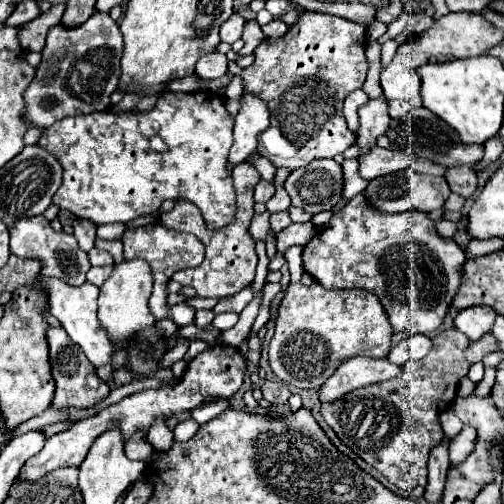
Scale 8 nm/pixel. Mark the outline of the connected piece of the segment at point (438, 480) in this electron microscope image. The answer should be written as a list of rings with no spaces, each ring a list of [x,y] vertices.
[[[443,440],[431,450],[429,456],[429,482],[425,486],[425,498],[429,502],[441,500],[447,472],[449,472],[449,440]]]

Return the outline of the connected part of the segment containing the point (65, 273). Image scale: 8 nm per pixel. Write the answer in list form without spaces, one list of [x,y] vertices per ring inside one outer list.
[[[43,216],[25,218],[11,228],[11,252],[21,258],[37,258],[41,262],[41,274],[65,280],[71,286],[81,286],[85,282],[85,274],[91,268],[87,254],[79,250],[77,240],[65,232],[55,232]]]

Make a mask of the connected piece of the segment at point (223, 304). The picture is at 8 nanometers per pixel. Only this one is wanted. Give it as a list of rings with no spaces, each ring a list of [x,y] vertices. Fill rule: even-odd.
[[[253,284],[251,286],[247,286],[247,288],[243,288],[241,292],[237,292],[237,294],[231,294],[229,298],[223,298],[223,300],[219,300],[217,304],[215,304],[215,308],[213,308],[213,312],[215,314],[219,314],[219,312],[227,312],[227,310],[233,310],[233,312],[241,312],[249,302],[251,302],[251,298],[253,298]]]

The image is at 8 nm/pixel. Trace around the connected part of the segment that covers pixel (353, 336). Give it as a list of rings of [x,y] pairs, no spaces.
[[[292,246],[284,254],[290,272],[290,285],[285,298],[279,306],[279,316],[275,320],[275,334],[269,344],[269,366],[277,378],[295,386],[295,388],[321,388],[323,382],[353,356],[369,356],[369,358],[387,358],[391,350],[393,328],[389,326],[387,314],[377,302],[375,294],[365,290],[327,290],[323,286],[303,286],[301,273],[294,277],[293,269],[303,269],[301,254],[303,247]]]

